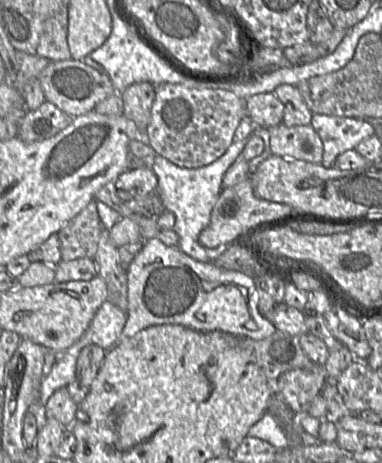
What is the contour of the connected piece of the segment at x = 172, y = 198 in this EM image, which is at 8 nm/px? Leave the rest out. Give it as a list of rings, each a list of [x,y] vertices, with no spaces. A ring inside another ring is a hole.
[[[248,139],[232,142],[226,152],[216,161],[199,168],[182,168],[161,156],[155,156],[150,161],[150,167],[155,173],[158,193],[164,211],[175,216],[174,232],[178,235],[178,248],[185,254],[199,262],[210,262],[206,248],[198,242],[199,234],[210,223],[212,209],[222,191],[224,174],[236,158],[240,155]]]

